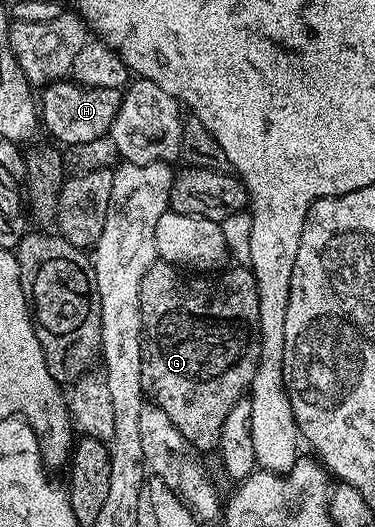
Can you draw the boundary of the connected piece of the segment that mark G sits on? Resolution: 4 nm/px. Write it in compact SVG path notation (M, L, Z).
M158 261L143 273L141 282L145 386L151 395L153 391L152 402L171 417L175 429L198 452L212 452L218 446L223 423L253 384L259 361L255 277L248 266L233 266L237 267L230 266L216 277L190 277L172 263Z

